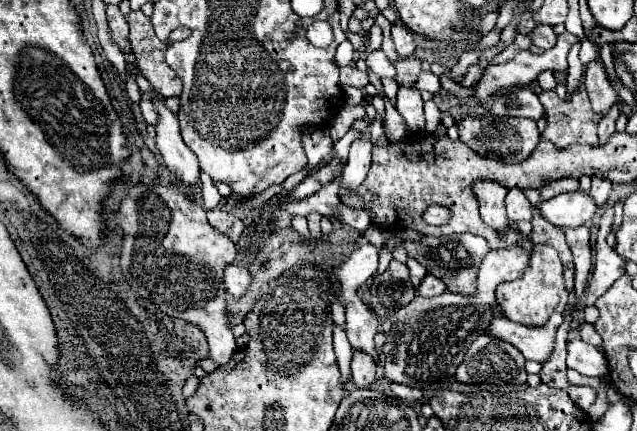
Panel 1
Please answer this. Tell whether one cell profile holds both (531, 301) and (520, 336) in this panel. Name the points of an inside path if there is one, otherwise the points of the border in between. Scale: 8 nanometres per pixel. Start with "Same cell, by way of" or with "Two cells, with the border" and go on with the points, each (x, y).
Two cells, with the border (505, 316), (510, 321), (527, 325), (527, 328), (536, 328), (544, 326), (551, 317), (551, 314), (555, 312), (564, 313)

